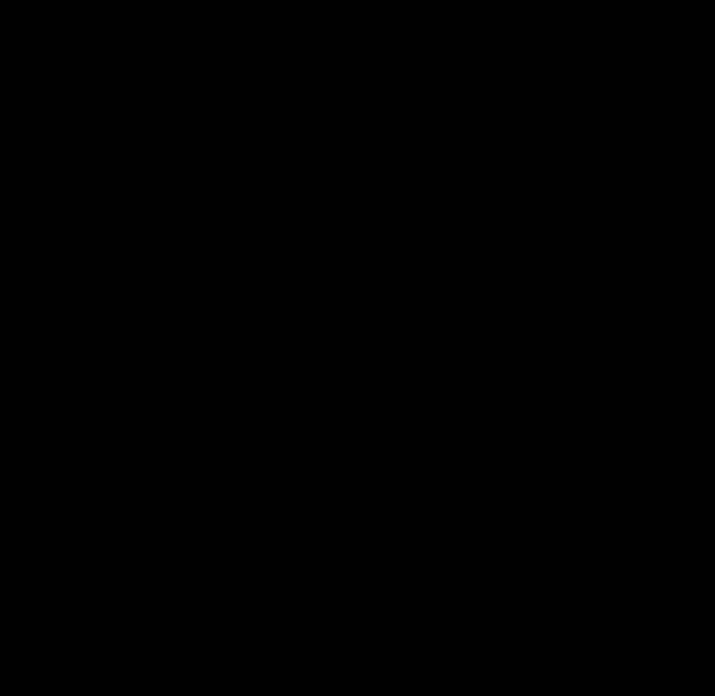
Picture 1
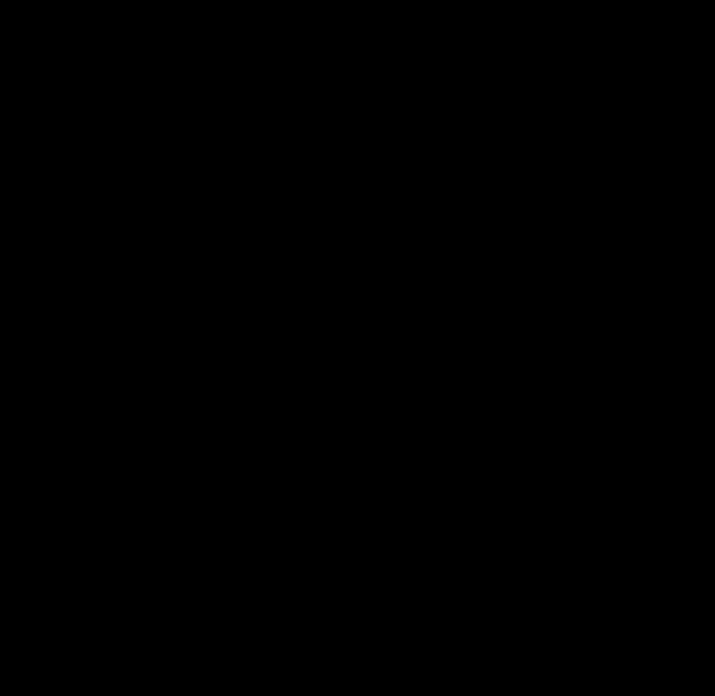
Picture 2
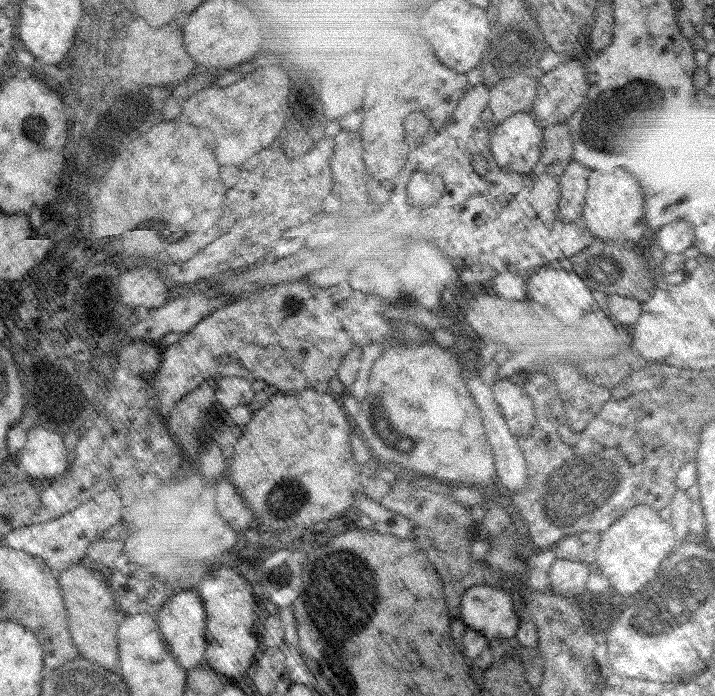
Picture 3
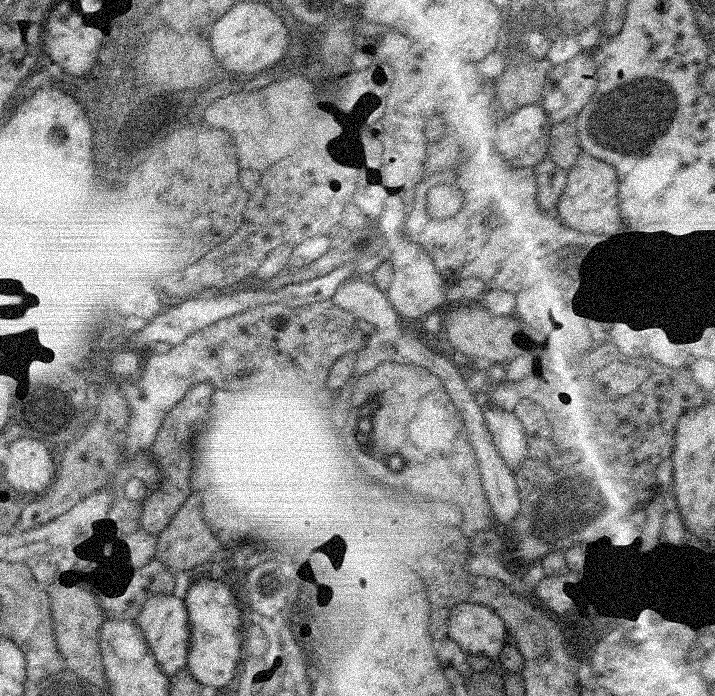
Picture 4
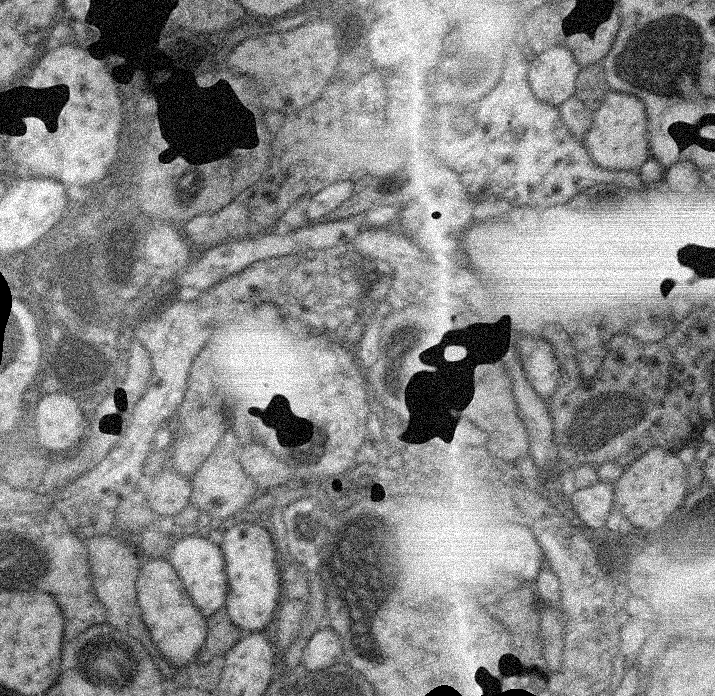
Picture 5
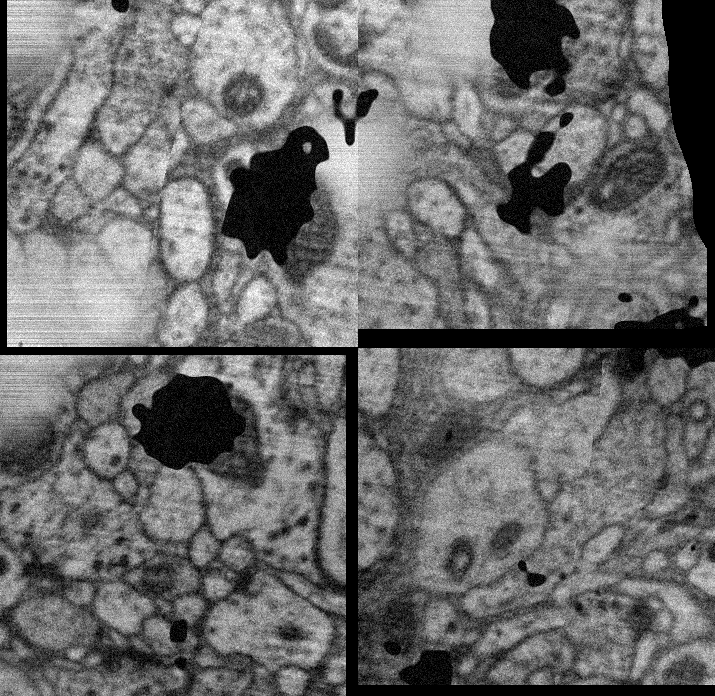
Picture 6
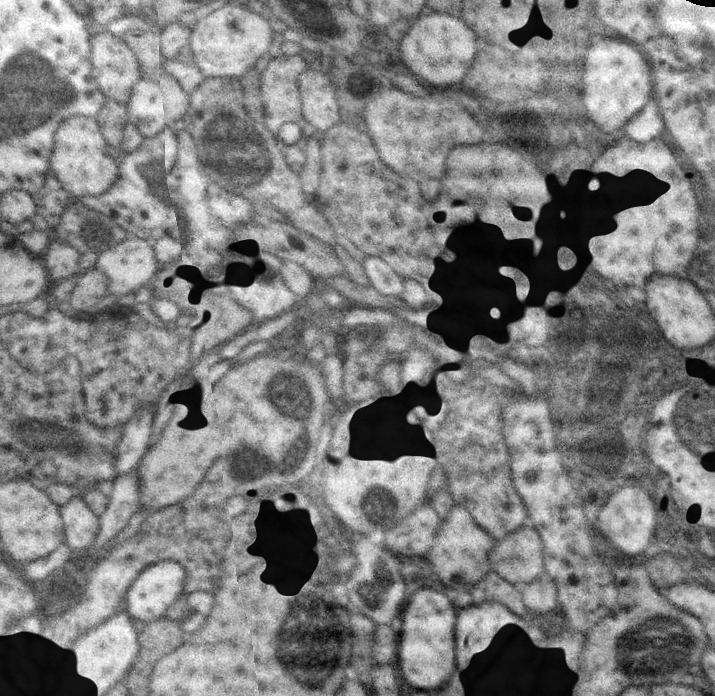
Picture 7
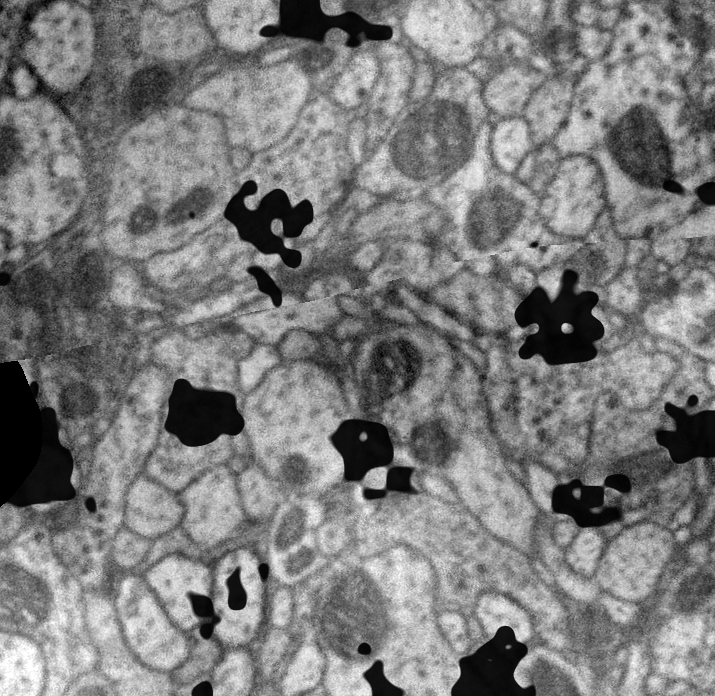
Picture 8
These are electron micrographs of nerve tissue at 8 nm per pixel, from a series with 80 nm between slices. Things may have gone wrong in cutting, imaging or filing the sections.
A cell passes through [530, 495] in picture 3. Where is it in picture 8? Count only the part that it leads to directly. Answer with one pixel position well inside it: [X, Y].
[639, 468]

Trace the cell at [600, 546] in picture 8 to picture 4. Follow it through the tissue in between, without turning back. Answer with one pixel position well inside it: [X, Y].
[558, 595]

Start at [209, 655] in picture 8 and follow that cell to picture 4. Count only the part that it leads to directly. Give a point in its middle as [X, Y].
[185, 693]

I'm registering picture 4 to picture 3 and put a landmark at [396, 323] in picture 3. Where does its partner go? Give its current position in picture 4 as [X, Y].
[384, 340]

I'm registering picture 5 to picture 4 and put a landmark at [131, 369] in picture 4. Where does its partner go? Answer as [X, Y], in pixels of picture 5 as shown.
[159, 319]

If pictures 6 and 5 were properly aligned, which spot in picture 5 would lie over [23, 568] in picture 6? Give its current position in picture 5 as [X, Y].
[468, 190]

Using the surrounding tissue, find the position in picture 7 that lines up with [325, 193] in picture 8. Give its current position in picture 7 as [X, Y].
[336, 214]

